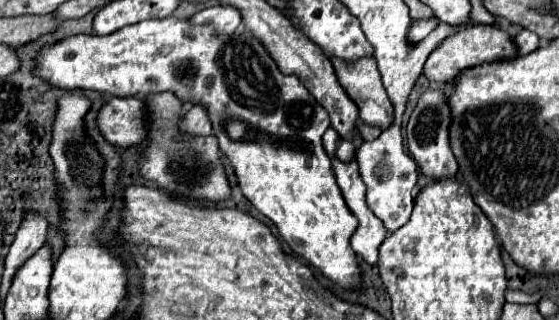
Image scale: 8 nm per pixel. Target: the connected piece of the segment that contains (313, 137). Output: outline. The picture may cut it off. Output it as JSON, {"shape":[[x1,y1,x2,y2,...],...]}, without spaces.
{"shape":[[175,16,147,20,107,36,77,34,47,46,37,56,35,74,63,90,95,90,121,98,173,92,185,104,203,106,213,124,213,134,219,140,219,150,229,158,243,196,277,226,291,250,321,270,325,278,343,288,361,284,357,258,349,246,357,220,343,200,331,158,321,144,321,136,329,128,329,116,297,76,279,72,275,60,253,34,217,34,211,24,191,24]]}

